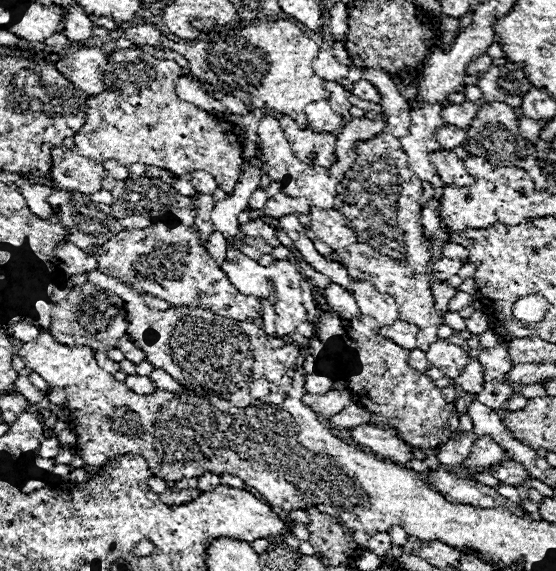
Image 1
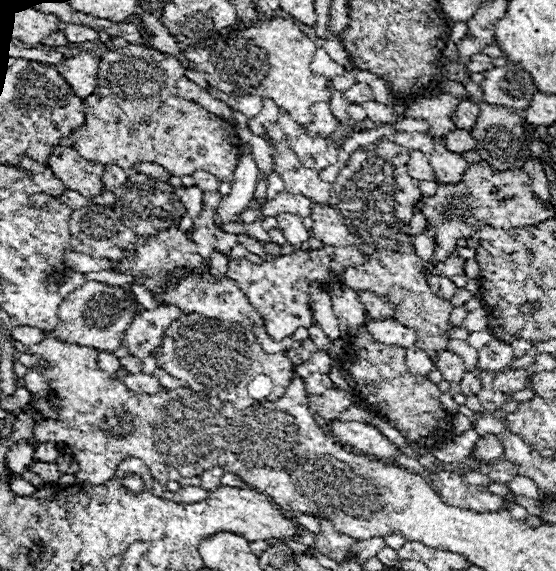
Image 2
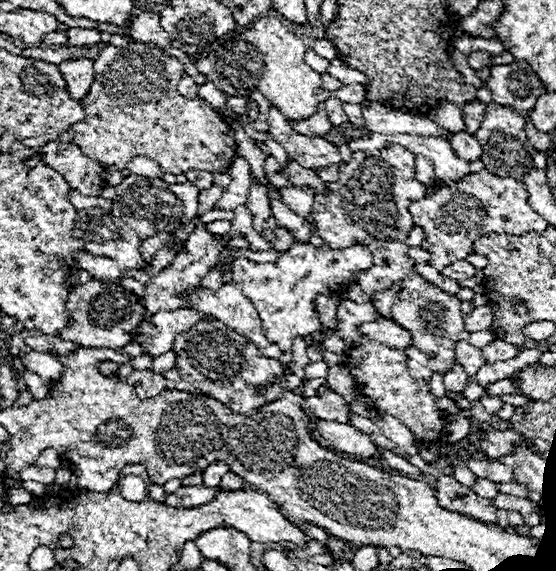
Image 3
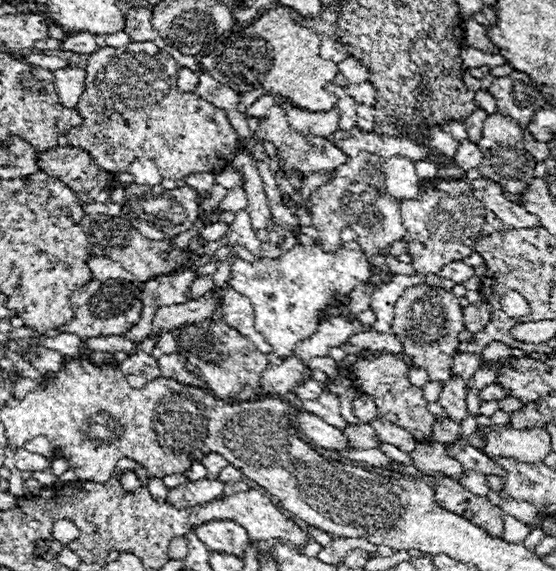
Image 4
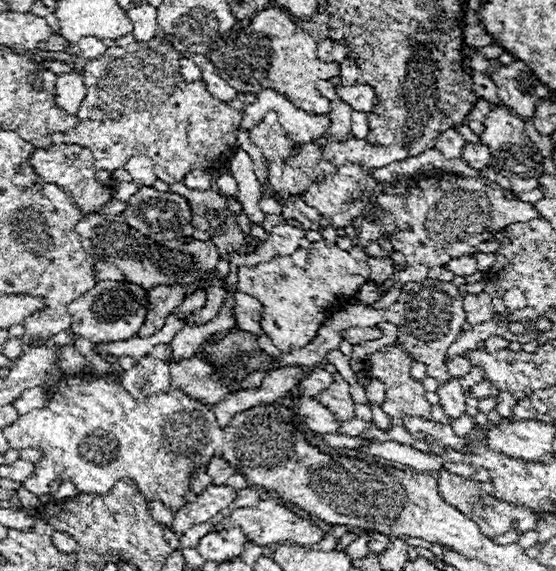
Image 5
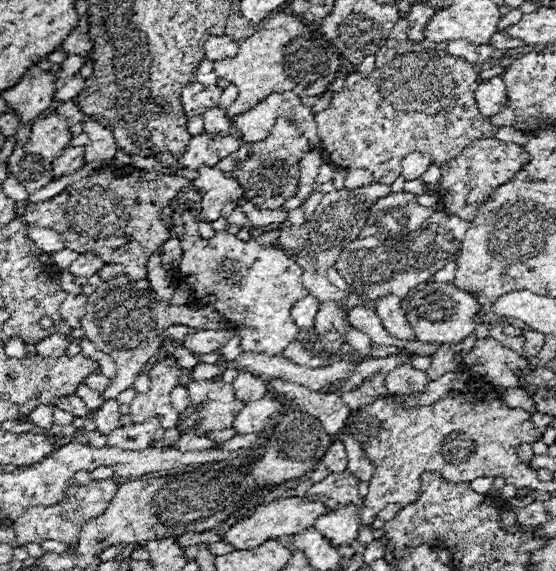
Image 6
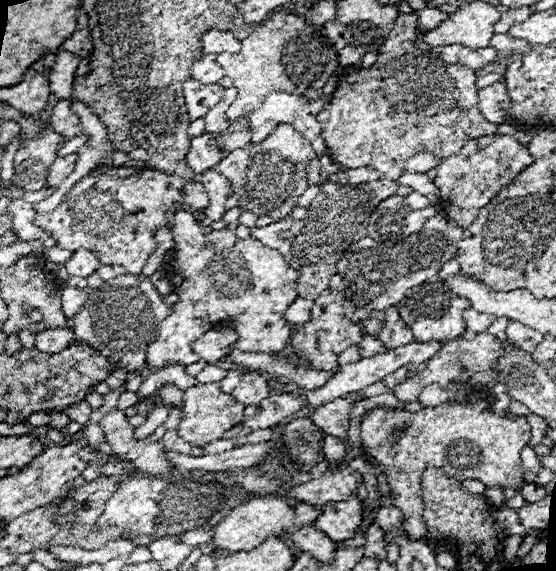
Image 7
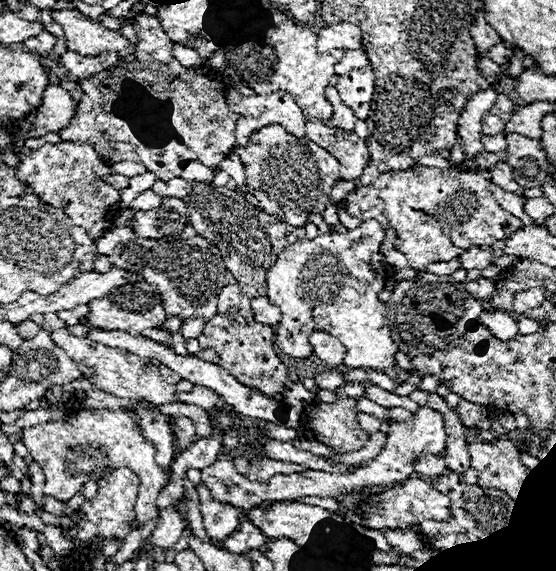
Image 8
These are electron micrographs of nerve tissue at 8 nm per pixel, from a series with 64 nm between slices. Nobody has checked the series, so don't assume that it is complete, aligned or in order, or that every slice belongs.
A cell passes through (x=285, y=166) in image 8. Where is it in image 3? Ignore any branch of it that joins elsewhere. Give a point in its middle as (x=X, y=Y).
(x=313, y=152)

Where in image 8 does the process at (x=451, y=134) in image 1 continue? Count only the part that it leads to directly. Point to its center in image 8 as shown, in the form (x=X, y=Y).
(x=501, y=172)

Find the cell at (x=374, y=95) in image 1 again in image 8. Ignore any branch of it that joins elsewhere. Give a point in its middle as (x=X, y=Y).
(x=357, y=88)

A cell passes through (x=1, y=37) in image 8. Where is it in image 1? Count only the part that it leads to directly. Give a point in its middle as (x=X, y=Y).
(x=35, y=23)

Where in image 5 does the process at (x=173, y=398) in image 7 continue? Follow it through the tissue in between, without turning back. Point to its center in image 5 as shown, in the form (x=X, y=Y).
(x=375, y=392)

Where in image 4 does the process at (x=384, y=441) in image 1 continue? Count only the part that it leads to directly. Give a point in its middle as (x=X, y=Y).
(x=322, y=433)

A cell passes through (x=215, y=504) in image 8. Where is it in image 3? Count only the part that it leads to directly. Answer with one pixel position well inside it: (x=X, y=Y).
(x=226, y=547)

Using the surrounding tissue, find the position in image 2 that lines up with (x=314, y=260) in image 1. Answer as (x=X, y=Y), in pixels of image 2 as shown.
(x=314, y=260)

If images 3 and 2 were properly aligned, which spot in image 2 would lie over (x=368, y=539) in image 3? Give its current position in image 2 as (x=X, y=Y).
(x=364, y=532)

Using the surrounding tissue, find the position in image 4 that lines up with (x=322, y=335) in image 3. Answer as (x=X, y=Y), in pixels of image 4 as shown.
(x=320, y=339)

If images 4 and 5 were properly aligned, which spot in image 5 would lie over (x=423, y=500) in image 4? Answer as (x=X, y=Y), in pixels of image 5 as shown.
(x=426, y=490)

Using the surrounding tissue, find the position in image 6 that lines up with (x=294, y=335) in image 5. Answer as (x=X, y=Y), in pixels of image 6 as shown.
(x=265, y=338)

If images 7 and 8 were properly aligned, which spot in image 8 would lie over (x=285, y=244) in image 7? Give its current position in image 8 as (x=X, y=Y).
(x=274, y=241)

